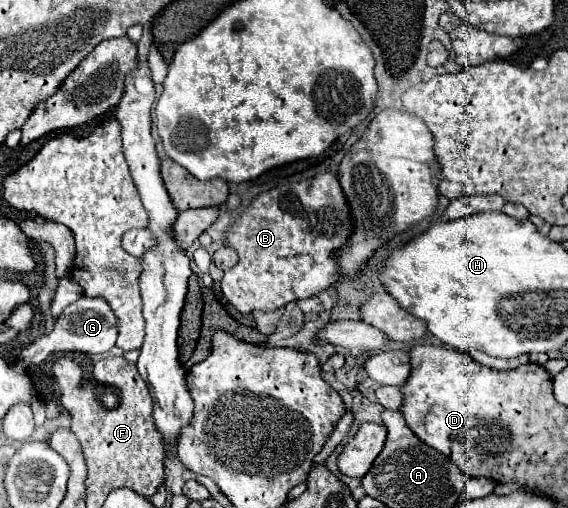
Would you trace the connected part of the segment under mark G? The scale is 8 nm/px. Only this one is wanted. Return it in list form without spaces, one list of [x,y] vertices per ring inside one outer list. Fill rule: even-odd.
[[[79,297],[75,303],[65,307],[61,317],[55,321],[53,331],[49,335],[41,337],[41,339],[35,339],[33,343],[24,347],[19,353],[19,358],[22,364],[28,368],[31,365],[39,365],[51,353],[71,353],[71,351],[79,351],[79,353],[105,353],[111,347],[115,347],[115,339],[117,339],[115,315],[109,309],[107,301],[105,299]]]

